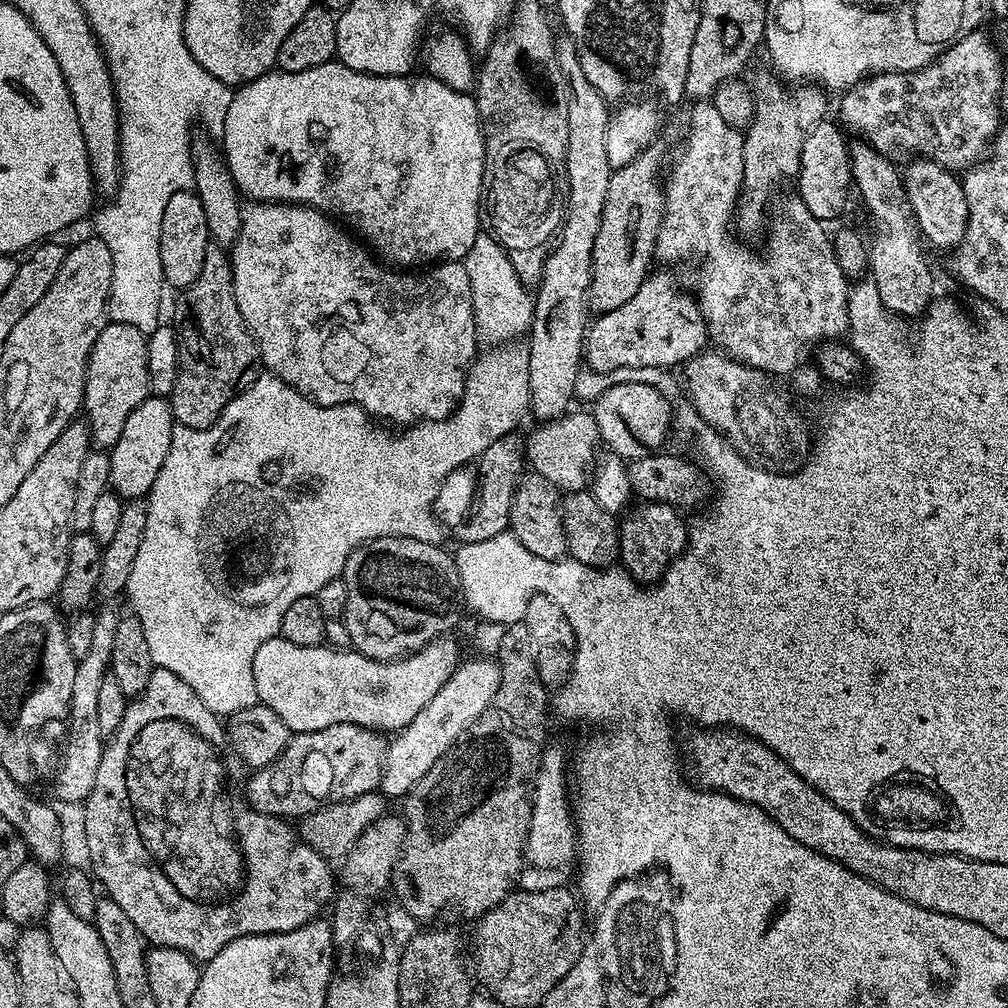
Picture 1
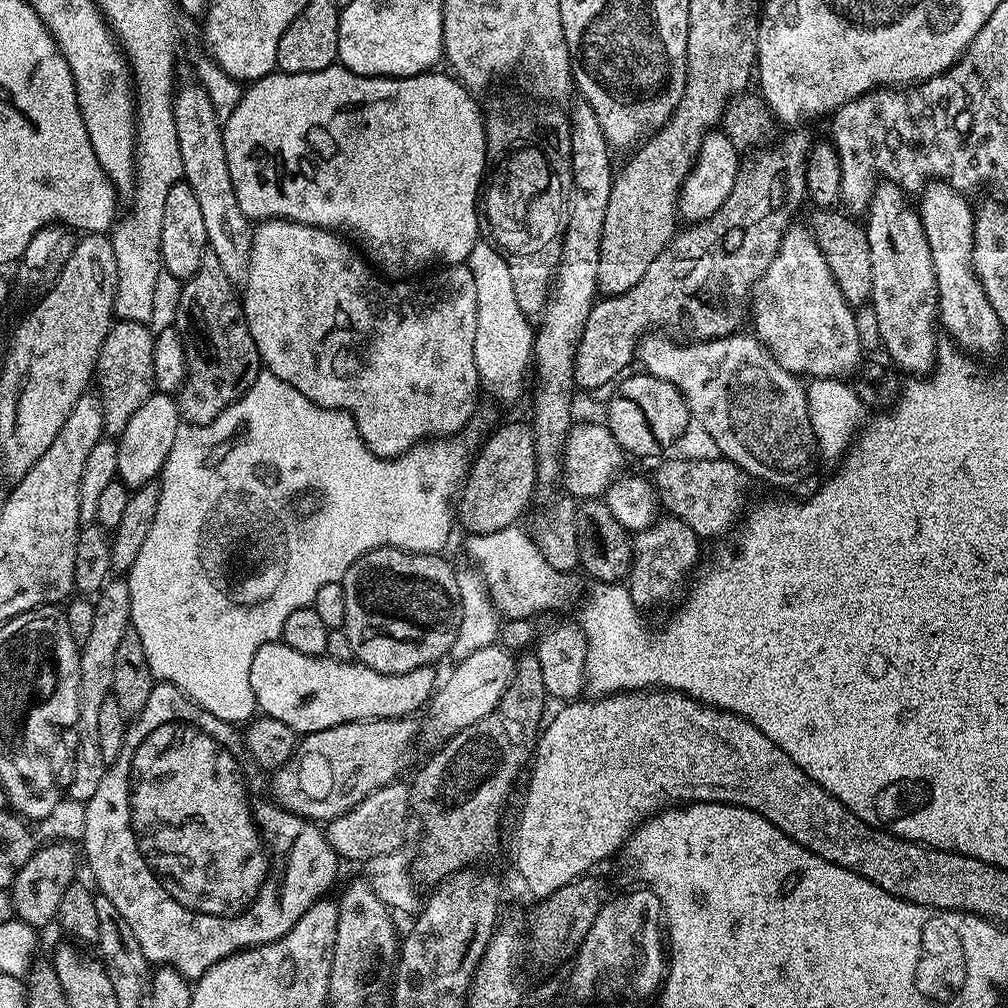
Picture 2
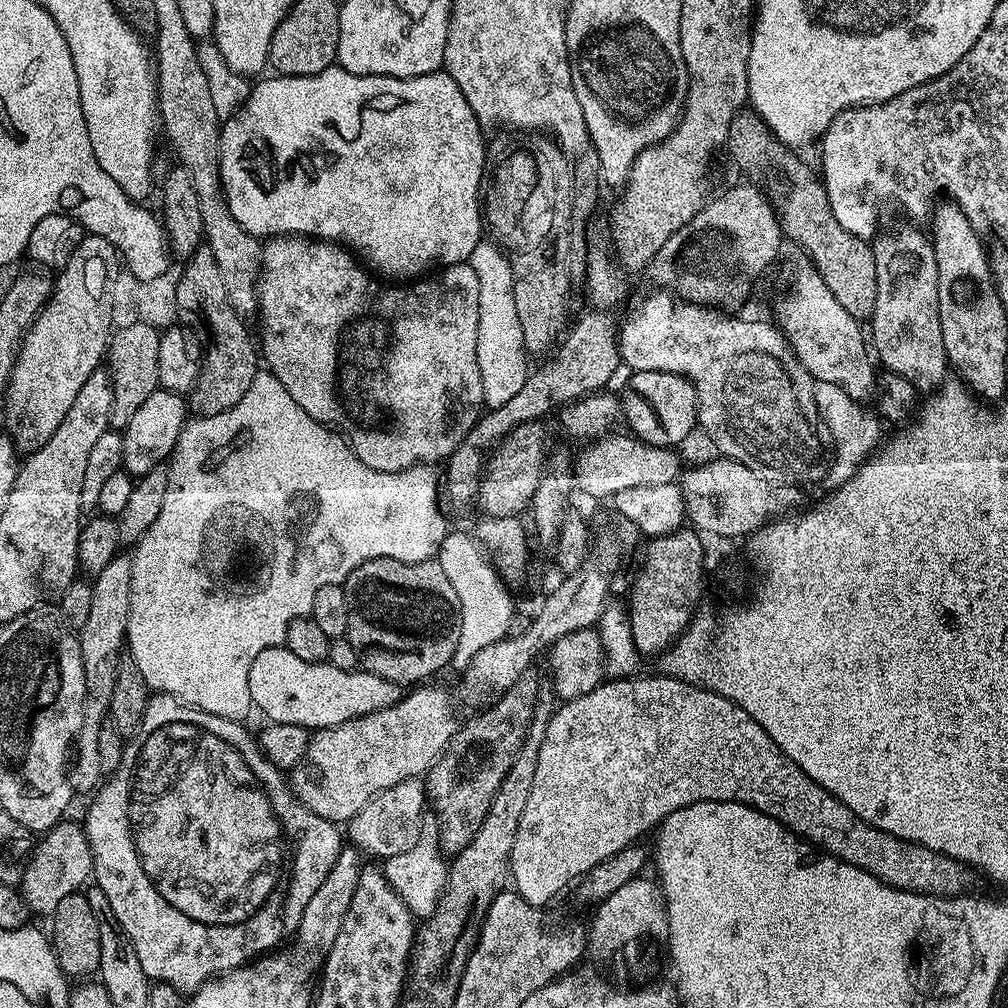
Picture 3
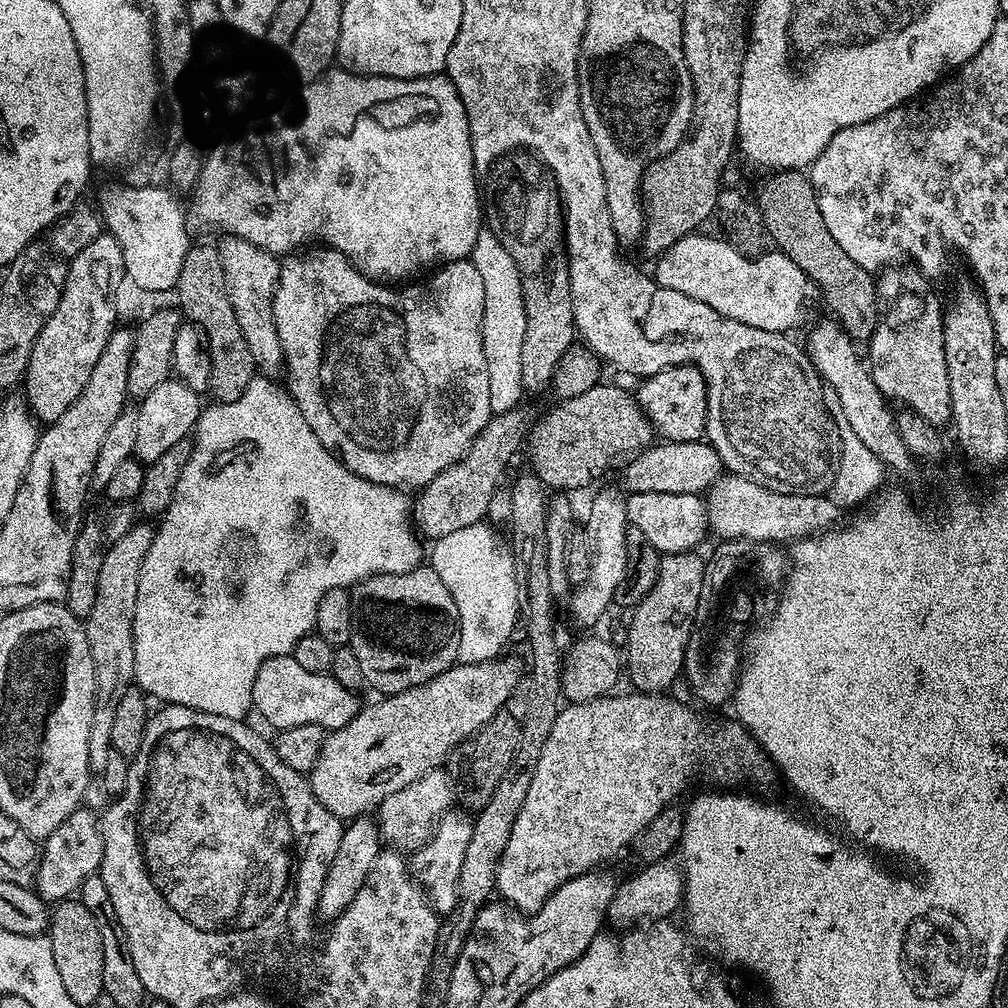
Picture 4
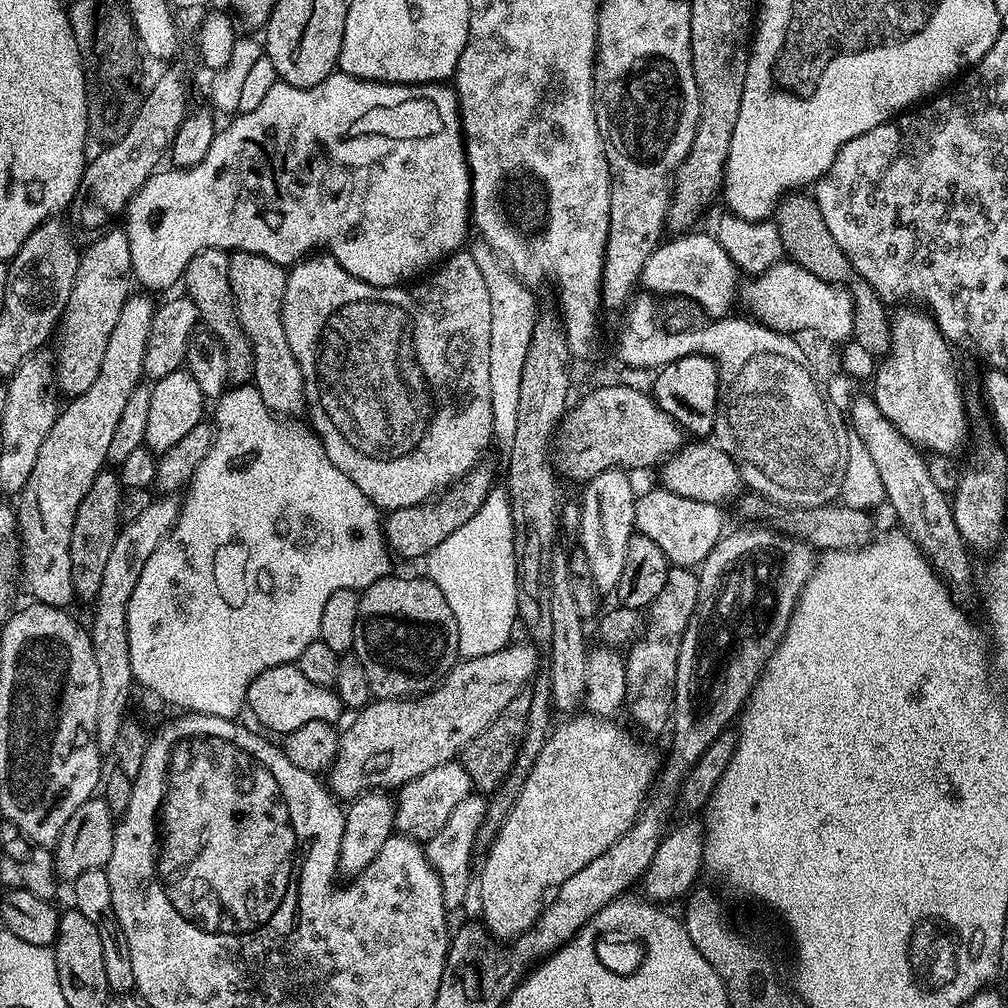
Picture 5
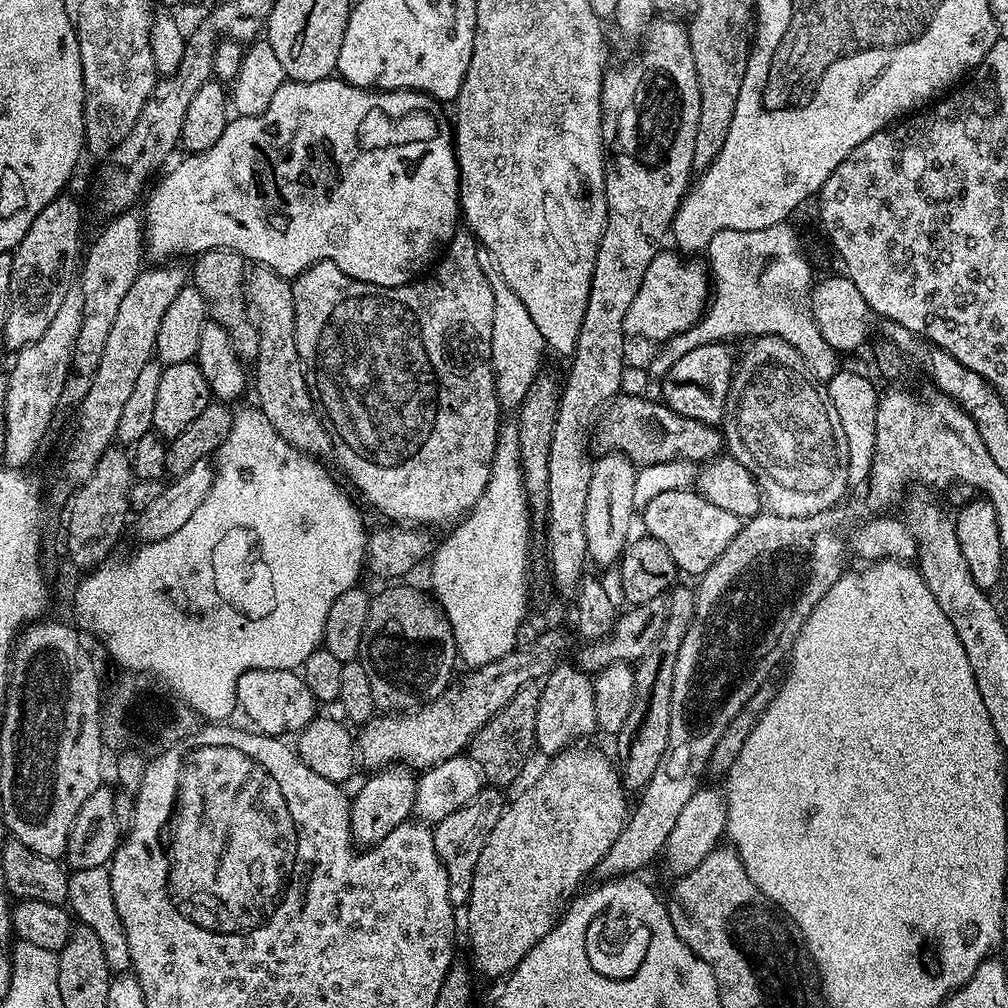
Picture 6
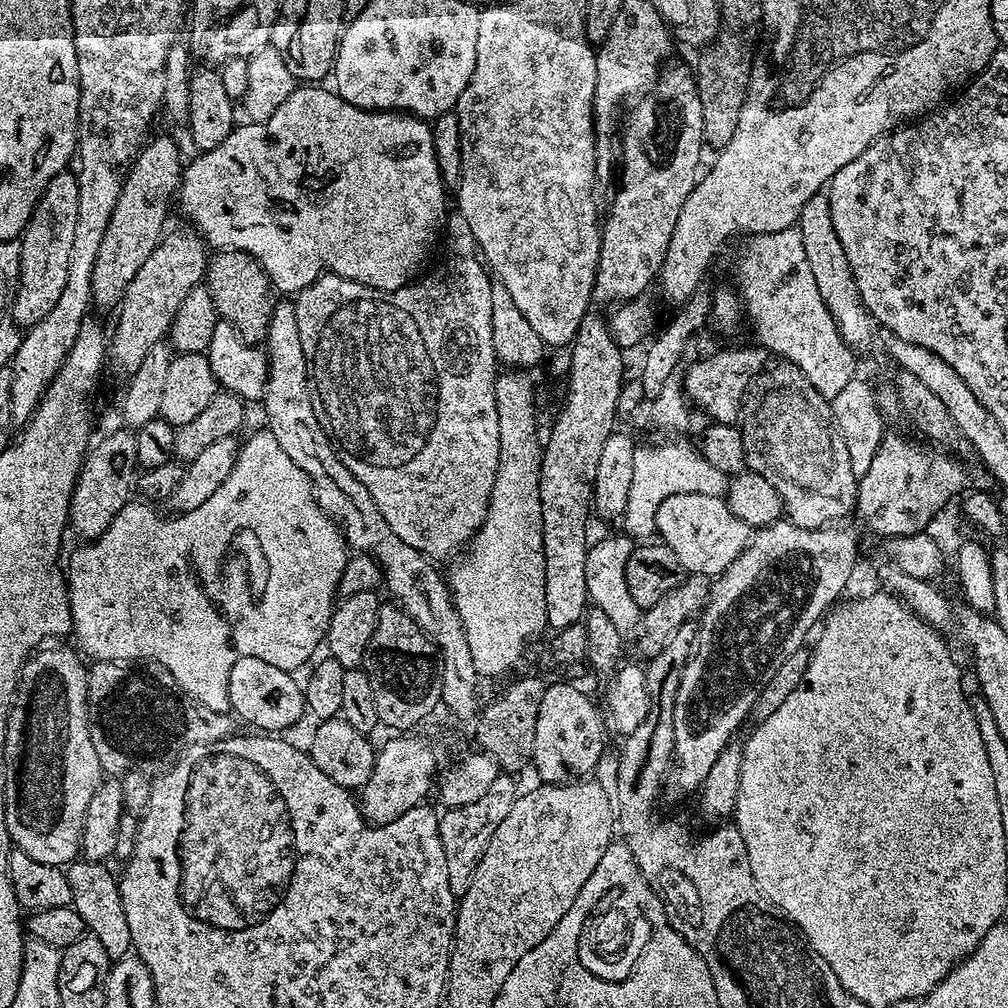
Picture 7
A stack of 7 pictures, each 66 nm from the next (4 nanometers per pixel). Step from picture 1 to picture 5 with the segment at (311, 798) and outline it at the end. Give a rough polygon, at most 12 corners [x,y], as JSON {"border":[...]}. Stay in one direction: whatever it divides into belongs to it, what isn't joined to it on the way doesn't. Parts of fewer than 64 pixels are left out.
{"border":[[539,647],[459,659],[339,733],[332,795],[453,761],[539,673]]}

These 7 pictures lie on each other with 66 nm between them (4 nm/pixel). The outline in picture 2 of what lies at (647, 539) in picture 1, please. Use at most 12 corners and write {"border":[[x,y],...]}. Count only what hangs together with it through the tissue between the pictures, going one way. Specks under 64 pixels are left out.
{"border":[[671,514],[632,536],[626,587],[641,610],[675,605],[701,537]]}

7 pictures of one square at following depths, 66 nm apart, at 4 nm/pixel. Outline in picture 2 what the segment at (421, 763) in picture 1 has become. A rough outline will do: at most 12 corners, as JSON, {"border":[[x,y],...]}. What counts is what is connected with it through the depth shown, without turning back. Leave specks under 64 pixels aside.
{"border":[[495,644],[459,661],[424,734],[448,740],[492,712],[516,674]]}

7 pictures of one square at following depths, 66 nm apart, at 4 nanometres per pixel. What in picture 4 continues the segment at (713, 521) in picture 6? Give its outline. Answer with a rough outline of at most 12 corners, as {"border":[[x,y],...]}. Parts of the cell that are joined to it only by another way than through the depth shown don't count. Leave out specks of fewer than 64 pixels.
{"border":[[634,492],[631,527],[657,553],[699,549],[708,506],[697,494]]}

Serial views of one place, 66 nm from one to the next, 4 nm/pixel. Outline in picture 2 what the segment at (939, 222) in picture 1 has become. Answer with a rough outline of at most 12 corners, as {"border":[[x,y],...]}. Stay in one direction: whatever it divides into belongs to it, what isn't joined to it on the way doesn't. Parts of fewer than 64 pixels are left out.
{"border":[[944,181],[918,211],[938,318],[965,353],[999,354],[1005,329],[973,270],[975,209]]}

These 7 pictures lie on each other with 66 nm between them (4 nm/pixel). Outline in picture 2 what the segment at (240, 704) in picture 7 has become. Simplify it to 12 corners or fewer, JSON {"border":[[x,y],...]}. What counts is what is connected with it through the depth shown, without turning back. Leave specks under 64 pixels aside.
{"border":[[254,654],[263,715],[297,734],[394,720],[429,703],[431,667],[382,674],[298,654]]}

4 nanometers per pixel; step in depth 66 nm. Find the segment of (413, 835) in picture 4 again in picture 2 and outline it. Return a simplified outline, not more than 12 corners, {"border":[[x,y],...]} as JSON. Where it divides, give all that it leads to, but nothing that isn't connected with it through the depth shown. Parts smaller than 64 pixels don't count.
{"border":[[393,782],[327,821],[337,857],[404,848],[410,788]]}

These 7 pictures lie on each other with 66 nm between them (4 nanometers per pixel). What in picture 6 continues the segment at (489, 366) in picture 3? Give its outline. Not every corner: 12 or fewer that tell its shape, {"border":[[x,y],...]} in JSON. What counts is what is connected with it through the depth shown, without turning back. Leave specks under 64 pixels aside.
{"border":[[499,273],[492,372],[503,409],[517,409],[546,345]]}

